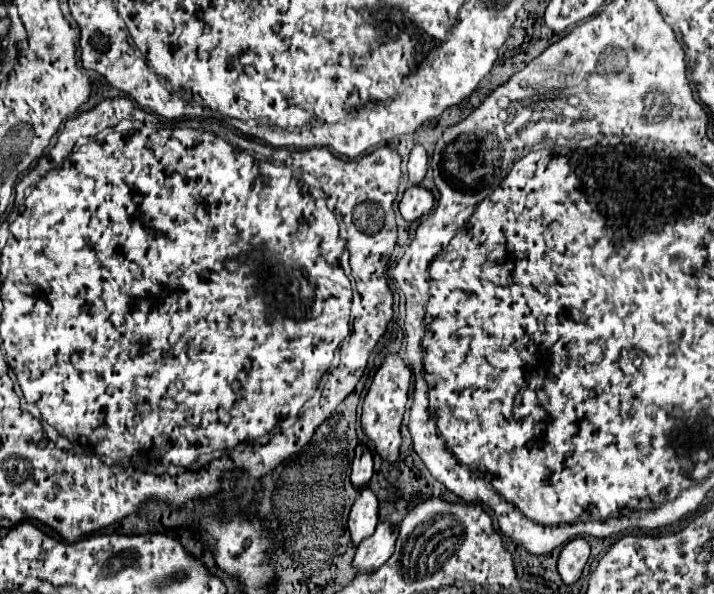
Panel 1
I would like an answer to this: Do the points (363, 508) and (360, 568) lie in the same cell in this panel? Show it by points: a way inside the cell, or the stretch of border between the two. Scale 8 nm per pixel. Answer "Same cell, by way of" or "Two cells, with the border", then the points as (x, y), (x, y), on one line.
Two cells, with the border (356, 547), (359, 547), (359, 544), (365, 538), (375, 533), (380, 522)

